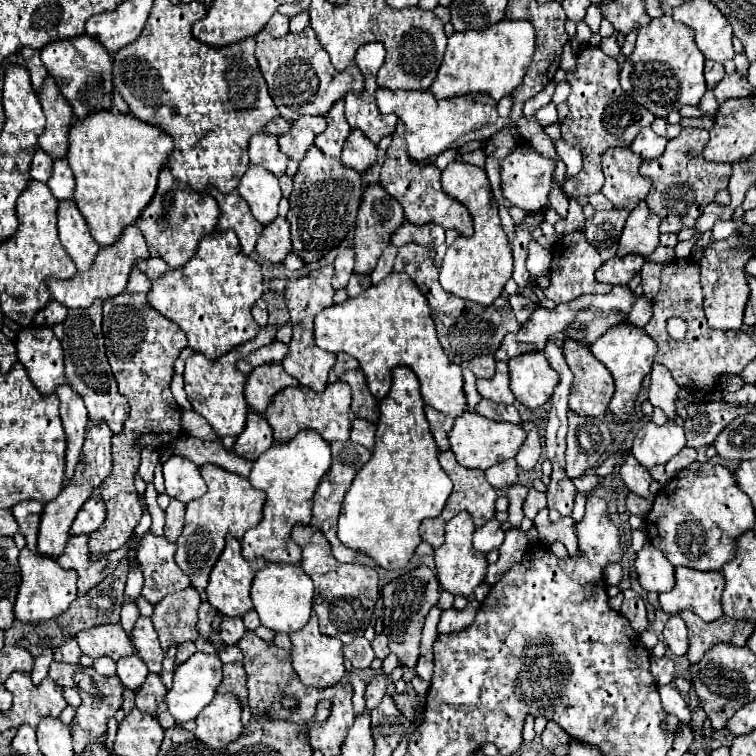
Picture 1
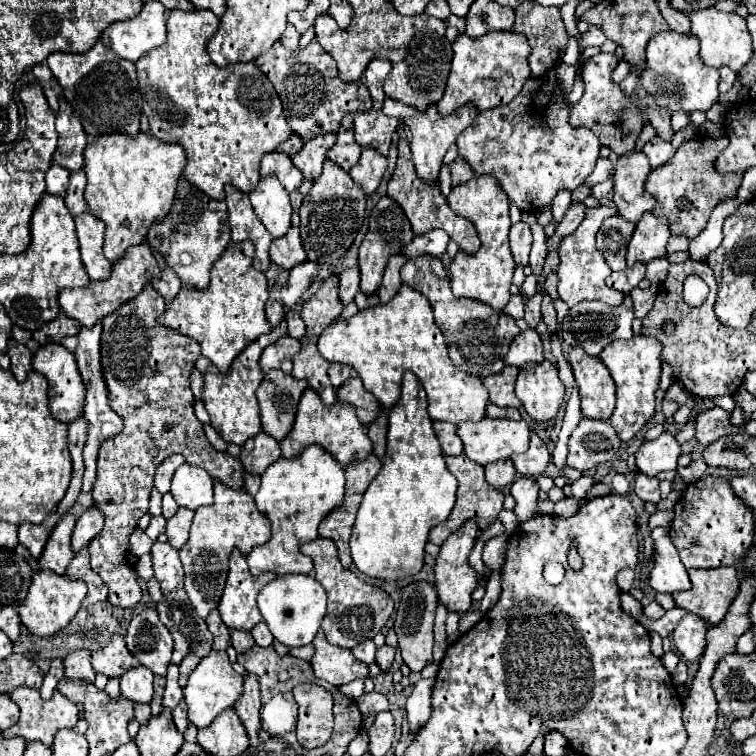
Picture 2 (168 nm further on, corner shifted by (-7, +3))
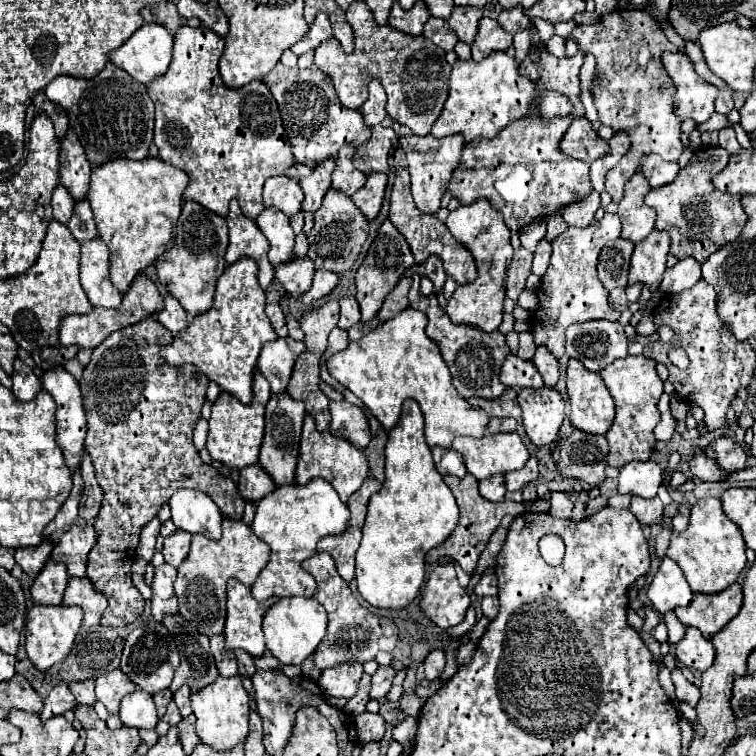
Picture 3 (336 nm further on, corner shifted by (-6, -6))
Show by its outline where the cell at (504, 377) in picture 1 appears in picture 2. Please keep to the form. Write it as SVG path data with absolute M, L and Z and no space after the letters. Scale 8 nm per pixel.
M505 366L503 372L495 374L495 376L487 376L483 378L485 388L489 390L489 400L501 408L513 406L513 408L521 408L519 398L515 396L515 378L517 378L517 368Z

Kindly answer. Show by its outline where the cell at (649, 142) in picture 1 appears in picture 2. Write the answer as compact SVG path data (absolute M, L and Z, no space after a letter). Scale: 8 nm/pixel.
M651 140L643 146L643 152L647 154L649 162L651 162L651 168L659 168L663 166L673 154L675 154L675 148L671 146L671 142L663 142L663 140Z

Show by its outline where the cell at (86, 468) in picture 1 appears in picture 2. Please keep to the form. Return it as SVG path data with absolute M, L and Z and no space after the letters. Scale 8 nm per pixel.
M65 514L61 518L61 522L53 528L47 546L39 558L39 568L41 570L49 570L55 574L65 574L65 568L69 564L69 560L75 556L73 548L71 548L71 532L75 526L75 518L73 514Z

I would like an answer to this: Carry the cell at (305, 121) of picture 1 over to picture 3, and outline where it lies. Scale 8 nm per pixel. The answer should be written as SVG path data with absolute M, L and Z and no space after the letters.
M328 157L326 161L322 161L322 165L316 165L312 169L312 175L308 177L300 177L300 187L304 189L304 201L302 201L302 209L304 211L316 211L326 195L326 191L330 189L330 173L336 167L336 159Z

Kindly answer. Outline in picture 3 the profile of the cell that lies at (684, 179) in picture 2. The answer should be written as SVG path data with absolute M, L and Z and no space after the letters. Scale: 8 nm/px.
M702 147L694 153L690 163L678 171L678 177L670 185L652 189L646 195L646 205L656 211L656 229L666 231L672 239L670 253L678 259L694 255L700 263L710 253L734 241L746 225L746 213L740 205L740 197L714 189L712 177L728 163L728 151L722 147Z

